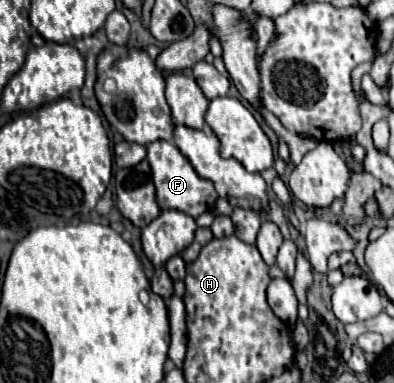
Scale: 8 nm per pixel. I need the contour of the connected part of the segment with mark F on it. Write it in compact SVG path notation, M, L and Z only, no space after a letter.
M153 141L147 147L147 161L153 171L153 181L157 187L157 201L161 209L177 209L191 217L199 217L205 211L211 211L217 201L217 191L211 181L201 179L189 159L169 141Z

